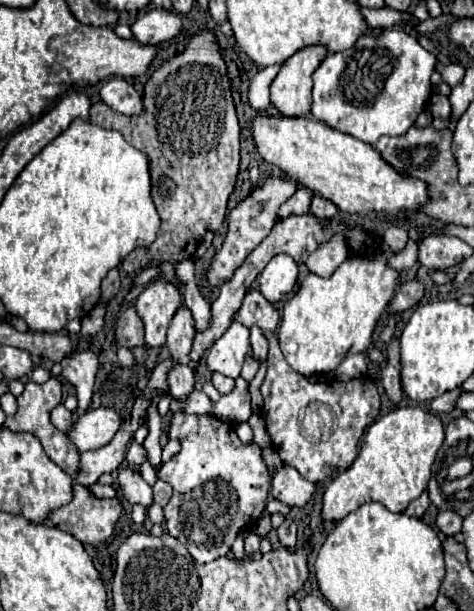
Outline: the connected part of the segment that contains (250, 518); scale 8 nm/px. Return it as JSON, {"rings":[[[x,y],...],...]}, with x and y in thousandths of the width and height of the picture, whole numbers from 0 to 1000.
{"rings":[[[388,676],[365,678],[363,686],[405,686],[401,702],[405,714],[397,714],[401,720],[392,717],[384,723],[384,736],[367,746],[371,759],[342,759],[333,766],[333,782],[359,789],[367,799],[363,828],[346,831],[350,864],[371,884],[380,884],[397,897],[397,903],[405,907],[405,913],[418,923],[435,923],[435,920],[447,920],[485,903],[498,874],[506,871],[506,861],[515,867],[515,864],[527,864],[540,858],[553,835],[561,831],[561,815],[565,815],[574,782],[570,782],[570,769],[553,756],[549,730],[511,727],[502,720],[498,707],[485,704],[485,697],[477,691],[451,684],[447,679],[418,681]]]}

